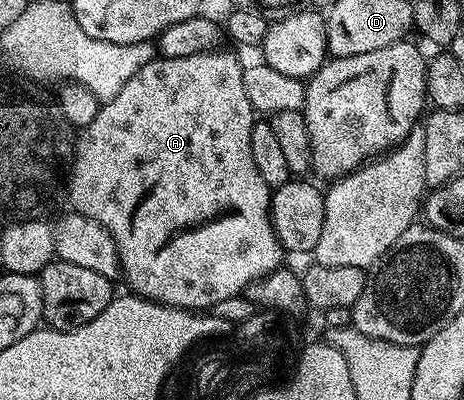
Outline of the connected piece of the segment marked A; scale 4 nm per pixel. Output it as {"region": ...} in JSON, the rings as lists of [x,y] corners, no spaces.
{"region":[[[226,50],[217,52],[197,52],[188,58],[155,58],[152,62],[148,62],[148,66],[144,66],[140,70],[136,70],[136,74],[132,74],[132,78],[128,78],[124,90],[120,90],[120,94],[116,94],[116,98],[105,101],[99,107],[96,118],[92,118],[92,122],[88,122],[85,128],[81,129],[80,135],[77,137],[74,146],[74,159],[70,161],[68,169],[68,188],[70,184],[70,205],[69,207],[86,216],[89,220],[94,220],[107,231],[111,239],[114,240],[114,246],[118,251],[118,267],[120,276],[126,279],[126,284],[131,293],[141,296],[144,300],[151,300],[155,304],[165,305],[167,308],[177,308],[179,310],[208,310],[216,302],[230,302],[235,298],[243,295],[246,288],[259,280],[262,276],[267,276],[270,272],[275,272],[277,268],[283,267],[284,249],[281,241],[278,240],[277,233],[274,232],[274,223],[270,220],[270,198],[272,190],[264,182],[264,178],[260,178],[259,171],[256,170],[256,162],[252,162],[252,126],[256,123],[256,113],[252,102],[248,98],[248,94],[244,90],[244,82],[242,81],[242,66],[239,57],[236,55],[229,56]]]}

